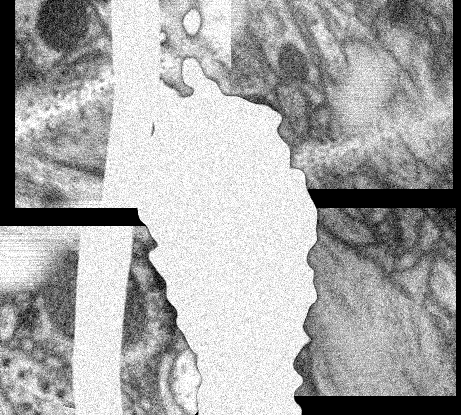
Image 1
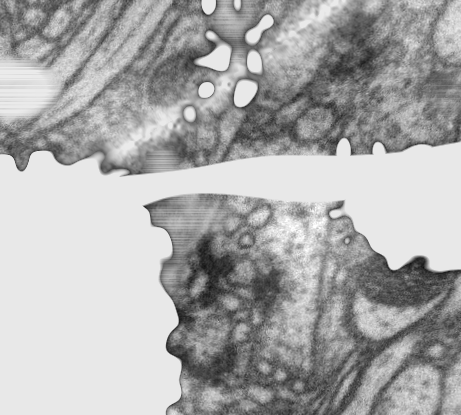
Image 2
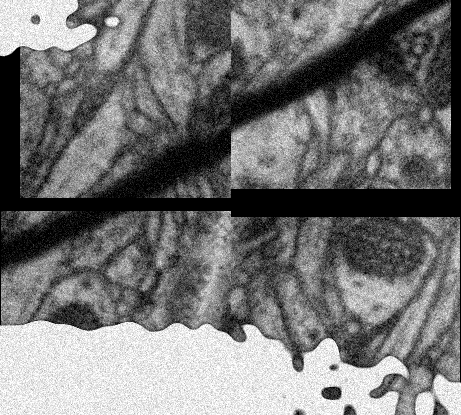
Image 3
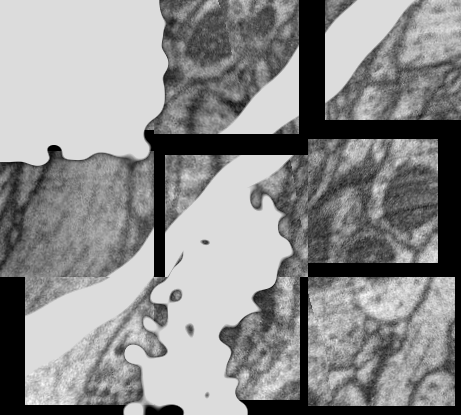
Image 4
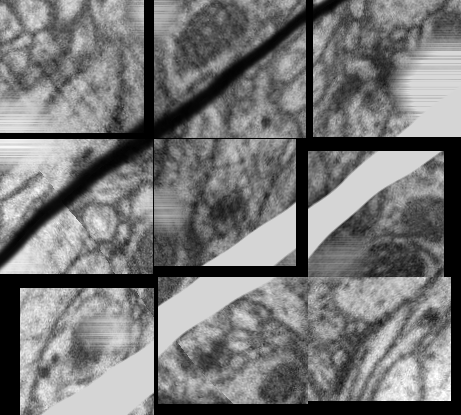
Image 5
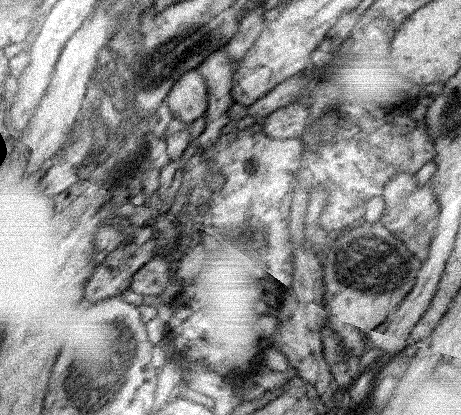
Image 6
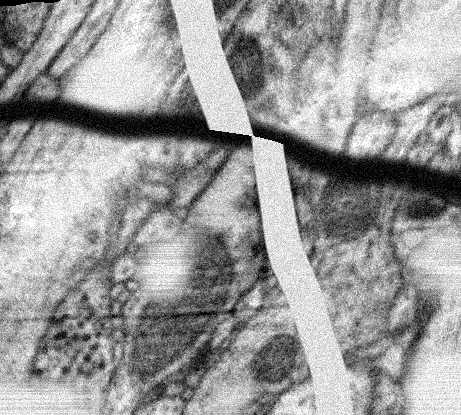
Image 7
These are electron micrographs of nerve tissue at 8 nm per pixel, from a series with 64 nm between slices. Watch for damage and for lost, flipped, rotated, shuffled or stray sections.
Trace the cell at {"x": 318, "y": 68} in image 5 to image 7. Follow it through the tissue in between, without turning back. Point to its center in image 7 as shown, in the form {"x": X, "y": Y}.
{"x": 372, "y": 136}

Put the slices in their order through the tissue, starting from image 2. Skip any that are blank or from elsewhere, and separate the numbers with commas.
2, 6, 3, 5, 1, 4, 7

